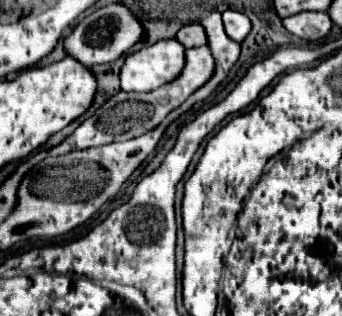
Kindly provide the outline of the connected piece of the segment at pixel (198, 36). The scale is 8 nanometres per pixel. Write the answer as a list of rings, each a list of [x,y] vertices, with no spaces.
[[[186,24],[178,30],[176,40],[184,46],[184,48],[196,48],[196,46],[204,46],[206,44],[206,36],[204,36],[204,28],[200,24]]]

